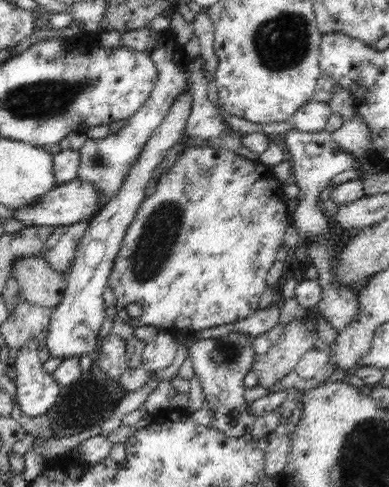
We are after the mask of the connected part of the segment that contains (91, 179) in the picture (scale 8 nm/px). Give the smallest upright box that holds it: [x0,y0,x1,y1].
[77,28,190,212]

